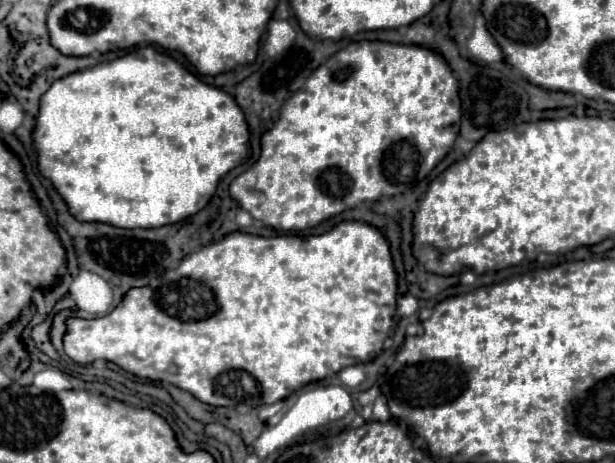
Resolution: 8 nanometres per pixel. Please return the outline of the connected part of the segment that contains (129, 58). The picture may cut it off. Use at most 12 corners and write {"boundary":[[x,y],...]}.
{"boundary":[[145,46],[53,82],[73,216],[159,228],[247,158],[225,90]]}

